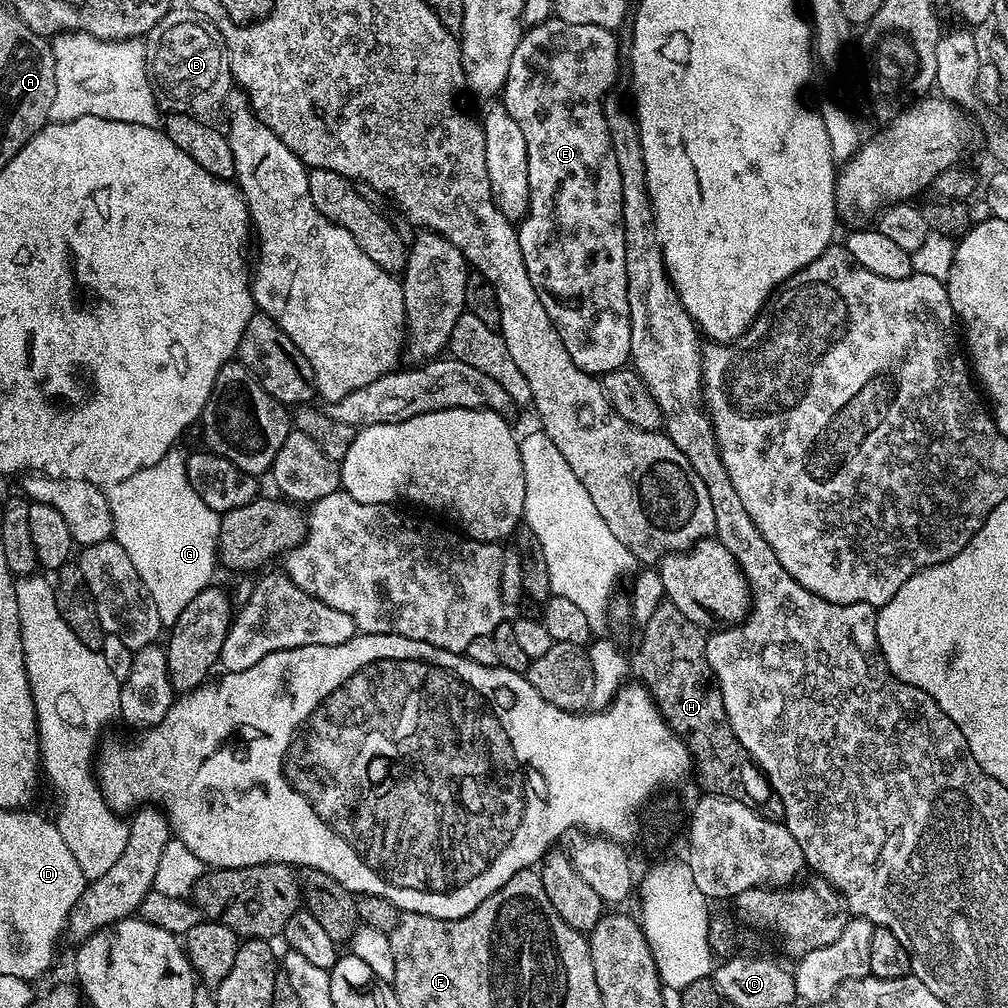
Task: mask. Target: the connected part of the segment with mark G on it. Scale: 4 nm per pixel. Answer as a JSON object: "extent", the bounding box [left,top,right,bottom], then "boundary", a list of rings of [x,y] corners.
{"extent":[106,450,221,626],"boundary":[[[179,450],[167,452],[158,462],[154,462],[154,466],[143,468],[138,474],[130,474],[130,478],[111,485],[106,495],[114,539],[122,546],[122,550],[126,550],[130,562],[134,562],[134,570],[138,570],[144,591],[154,598],[161,625],[170,626],[196,595],[213,583],[212,571],[218,568],[216,547],[220,541],[221,513],[210,510],[210,506],[198,498],[186,476],[185,453]]]}

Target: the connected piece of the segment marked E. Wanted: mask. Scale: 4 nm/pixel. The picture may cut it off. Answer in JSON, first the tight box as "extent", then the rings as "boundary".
{"extent":[502,18,632,378],"boundary":[[[557,18],[545,20],[539,25],[537,32],[540,32],[536,36],[537,42],[540,43],[537,48],[534,37],[528,34],[521,35],[518,46],[514,50],[514,58],[510,58],[510,74],[506,74],[502,93],[504,109],[508,111],[510,118],[514,118],[514,122],[518,122],[518,126],[522,126],[522,135],[526,137],[528,213],[523,220],[519,221],[516,230],[518,246],[522,246],[526,274],[530,274],[530,282],[534,290],[538,290],[538,298],[542,306],[546,306],[546,314],[550,314],[550,322],[554,322],[562,338],[562,346],[566,346],[566,354],[574,358],[574,366],[600,378],[605,372],[624,368],[629,363],[632,354],[630,350],[630,302],[626,298],[628,275],[626,274],[626,234],[622,218],[622,170],[618,170],[618,158],[614,156],[614,146],[610,140],[610,126],[604,117],[604,104],[602,103],[609,95],[607,92],[615,86],[616,75],[620,72],[620,44],[616,41],[615,31],[598,25],[571,25],[570,22]]]}

